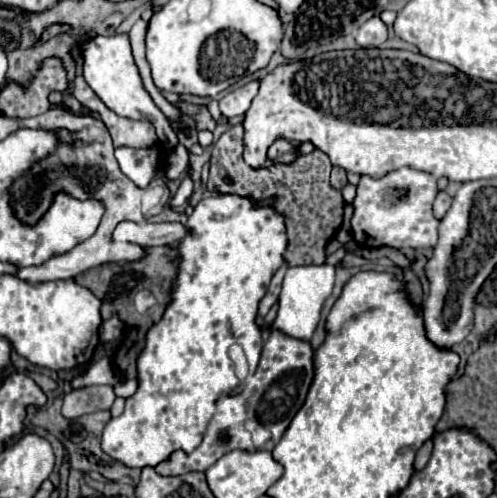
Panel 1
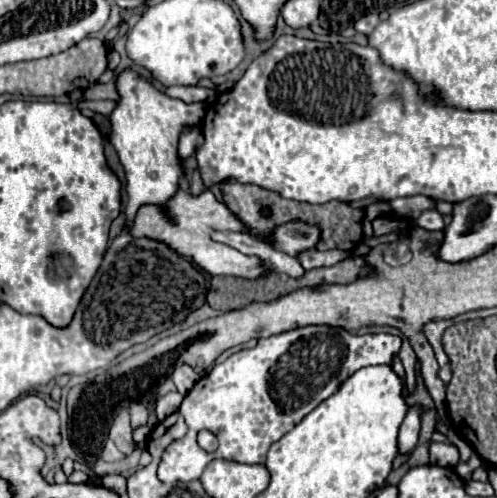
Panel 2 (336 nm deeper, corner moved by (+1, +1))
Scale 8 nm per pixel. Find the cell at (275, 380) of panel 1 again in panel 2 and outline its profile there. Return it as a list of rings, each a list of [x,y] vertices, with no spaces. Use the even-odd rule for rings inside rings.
[[[303,326],[261,338],[253,350],[241,350],[225,362],[215,364],[183,398],[179,412],[189,430],[181,440],[165,448],[159,464],[161,482],[197,480],[215,458],[241,464],[265,464],[269,446],[299,424],[321,400],[333,396],[353,372],[377,364],[391,366],[399,350],[401,336],[385,332],[357,336],[333,326]],[[203,428],[217,436],[217,452],[209,454],[199,448],[197,432]]]

